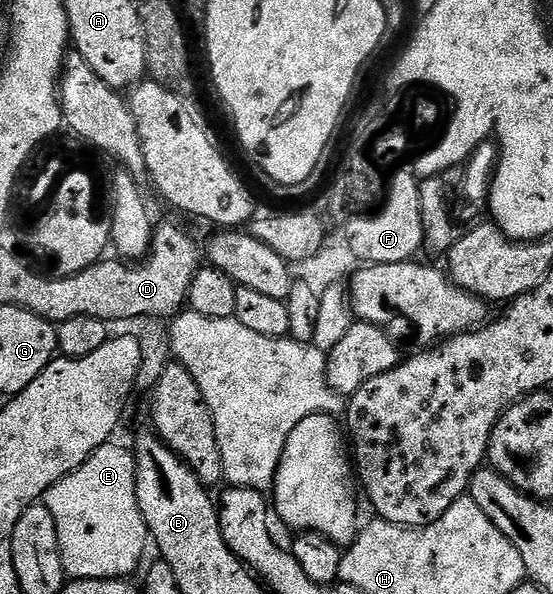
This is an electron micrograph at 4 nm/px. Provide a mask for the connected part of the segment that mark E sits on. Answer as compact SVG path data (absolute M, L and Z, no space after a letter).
M117 442L100 446L72 474L47 490L44 503L56 518L62 565L67 577L130 578L146 552L148 533L136 498L134 453Z

